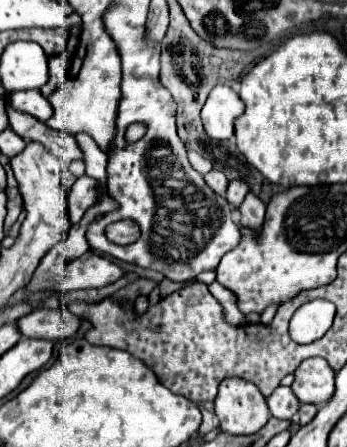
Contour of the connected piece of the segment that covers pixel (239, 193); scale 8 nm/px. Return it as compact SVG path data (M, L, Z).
M233 180L233 182L229 182L229 188L227 188L227 196L225 198L231 202L233 208L239 208L241 202L245 200L247 192L249 192L249 188L247 188L247 184L243 180Z

